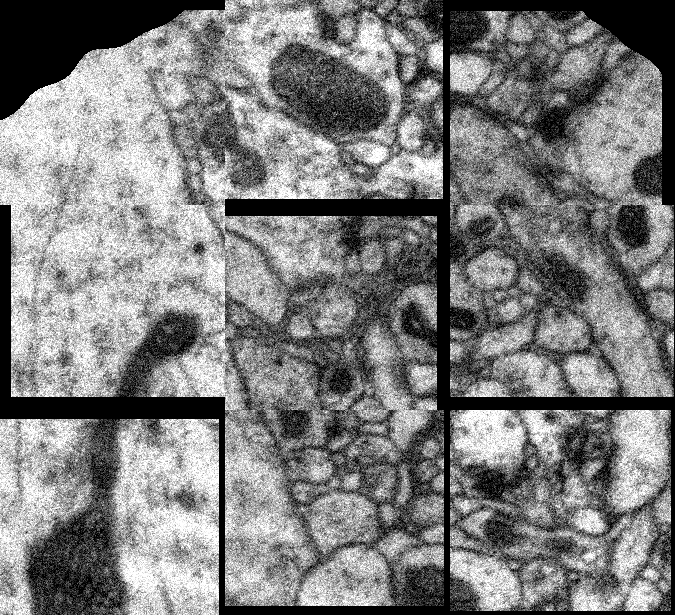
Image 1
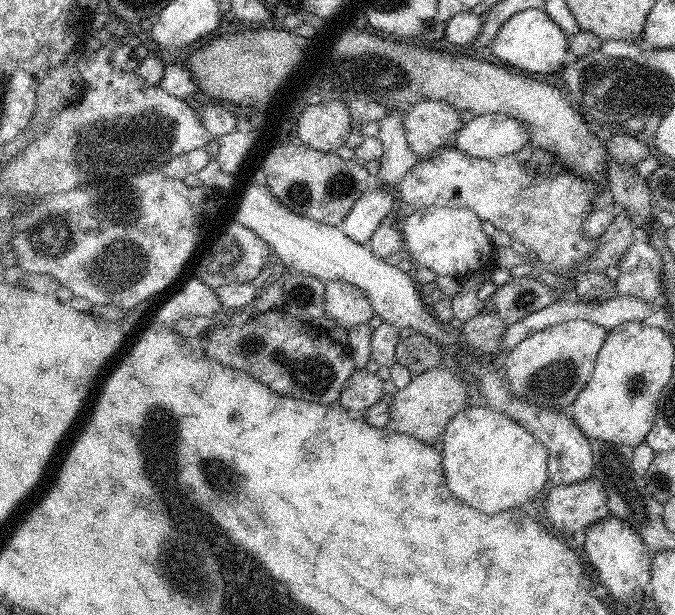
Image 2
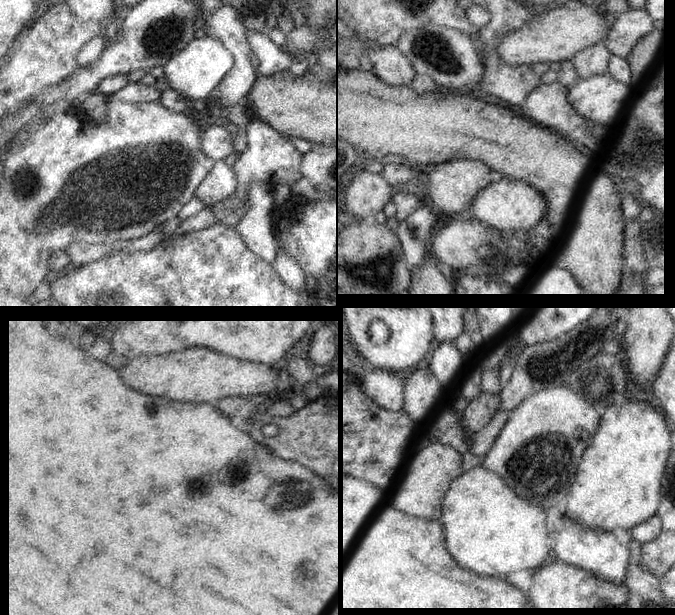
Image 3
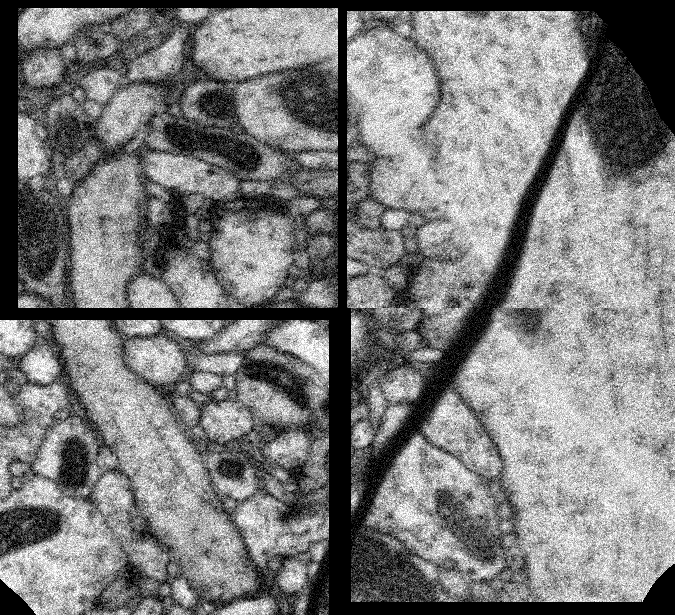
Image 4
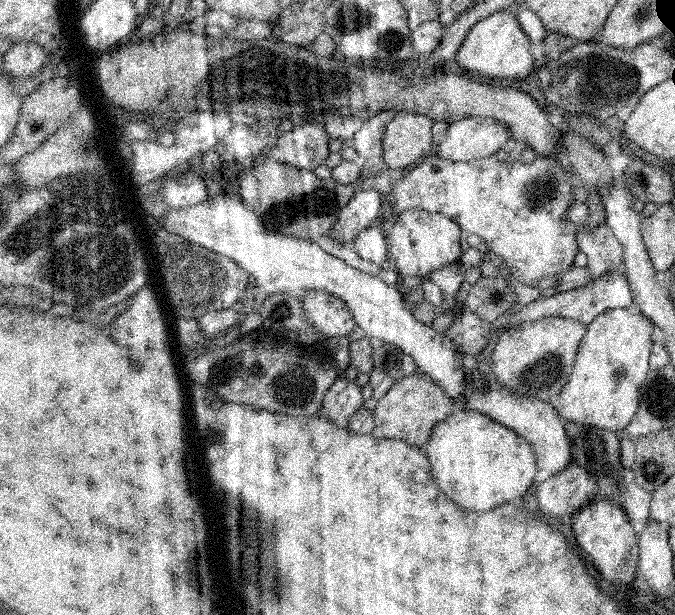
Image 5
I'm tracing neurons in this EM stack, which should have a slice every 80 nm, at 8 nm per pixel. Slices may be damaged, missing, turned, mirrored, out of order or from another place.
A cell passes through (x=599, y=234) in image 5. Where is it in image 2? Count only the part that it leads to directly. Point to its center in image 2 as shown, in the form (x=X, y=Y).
(x=642, y=270)

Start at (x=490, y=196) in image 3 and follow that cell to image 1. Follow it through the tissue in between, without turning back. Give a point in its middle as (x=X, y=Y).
(x=591, y=379)

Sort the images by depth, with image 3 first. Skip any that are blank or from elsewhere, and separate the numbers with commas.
3, 4, 1, 2, 5

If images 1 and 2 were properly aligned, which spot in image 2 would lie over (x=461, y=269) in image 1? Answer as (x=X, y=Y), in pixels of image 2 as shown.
(x=300, y=150)

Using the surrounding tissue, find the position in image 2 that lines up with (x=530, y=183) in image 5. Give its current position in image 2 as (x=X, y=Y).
(x=562, y=186)

